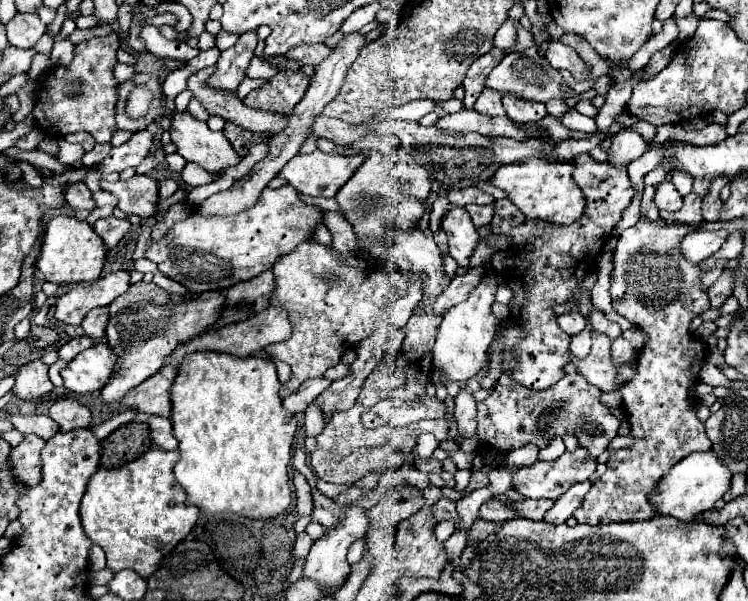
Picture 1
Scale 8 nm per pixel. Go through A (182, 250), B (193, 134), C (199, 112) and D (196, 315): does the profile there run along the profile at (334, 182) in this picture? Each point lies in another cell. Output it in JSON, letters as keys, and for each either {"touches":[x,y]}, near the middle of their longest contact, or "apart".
{"A":{"touches":[293,187]},"B":"apart","C":"apart","D":"apart"}

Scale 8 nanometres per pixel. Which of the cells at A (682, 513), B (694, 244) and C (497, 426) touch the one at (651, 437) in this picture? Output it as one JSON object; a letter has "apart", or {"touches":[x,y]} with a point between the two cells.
{"A":{"touches":[667,473]},"B":{"touches":[681,255]},"C":{"touches":[595,386]}}

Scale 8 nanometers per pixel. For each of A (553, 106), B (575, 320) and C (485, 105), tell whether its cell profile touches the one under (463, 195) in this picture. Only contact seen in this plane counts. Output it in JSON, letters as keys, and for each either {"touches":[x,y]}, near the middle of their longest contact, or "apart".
{"A":"apart","B":"apart","C":"apart"}

